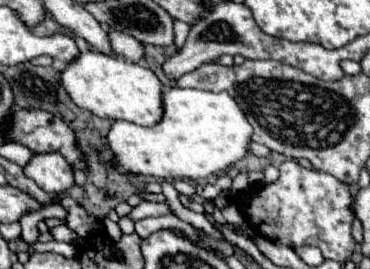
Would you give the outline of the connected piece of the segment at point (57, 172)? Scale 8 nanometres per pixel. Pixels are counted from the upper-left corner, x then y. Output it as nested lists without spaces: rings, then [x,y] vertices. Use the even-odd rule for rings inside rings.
[[[37,153],[23,171],[47,193],[65,193],[73,185],[73,171],[61,153]]]

